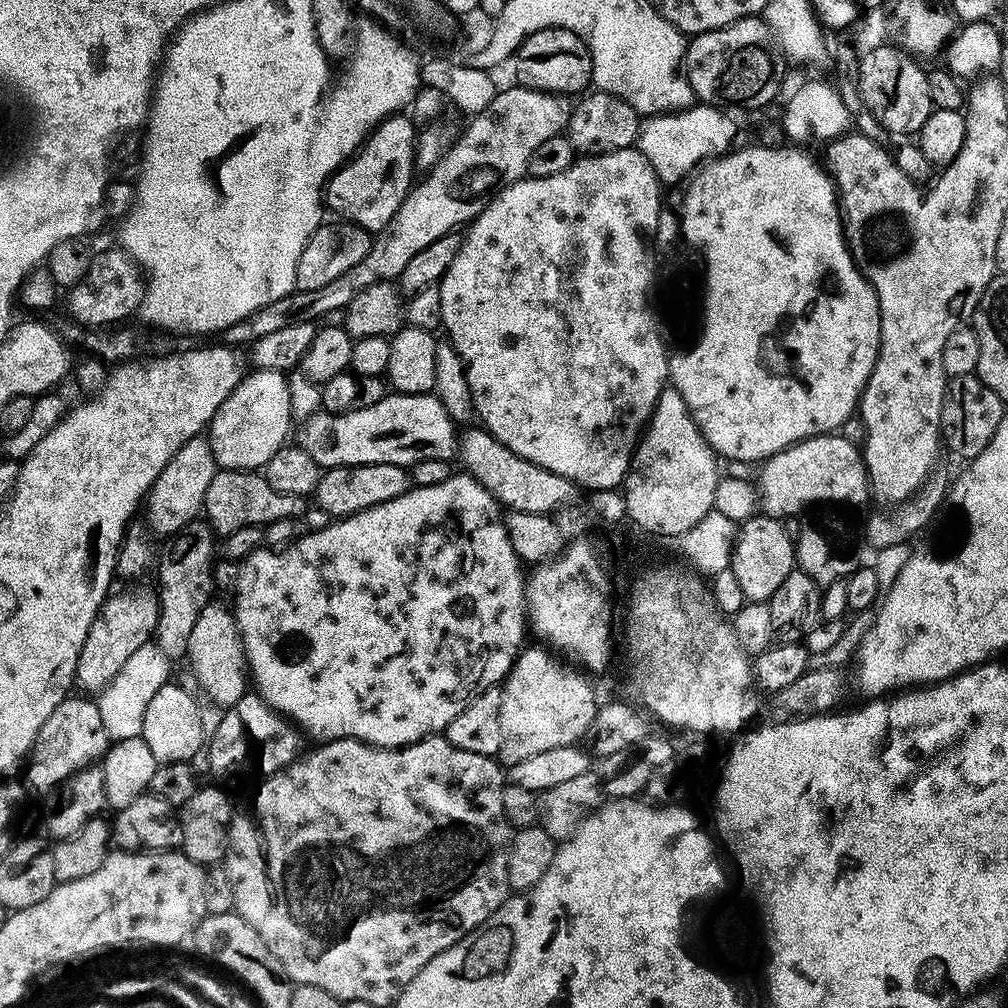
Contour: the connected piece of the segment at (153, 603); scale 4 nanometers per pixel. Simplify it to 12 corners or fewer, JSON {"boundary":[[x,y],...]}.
{"boundary":[[109,595],[90,626],[75,683],[99,694],[149,643],[160,598]]}

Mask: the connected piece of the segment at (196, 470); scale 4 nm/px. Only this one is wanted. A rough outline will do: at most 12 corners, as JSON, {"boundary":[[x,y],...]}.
{"boundary":[[203,435],[148,491],[149,530],[171,538],[204,511],[218,465]]}

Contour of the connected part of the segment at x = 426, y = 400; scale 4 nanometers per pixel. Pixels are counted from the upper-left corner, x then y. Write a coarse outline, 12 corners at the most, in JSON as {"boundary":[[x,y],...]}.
{"boundary":[[386,394],[294,432],[321,469],[458,452],[435,394]]}

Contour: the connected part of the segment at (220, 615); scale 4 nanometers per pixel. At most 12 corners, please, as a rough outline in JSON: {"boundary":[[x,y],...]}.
{"boundary":[[210,602],[190,633],[186,664],[227,710],[246,695],[236,617]]}

